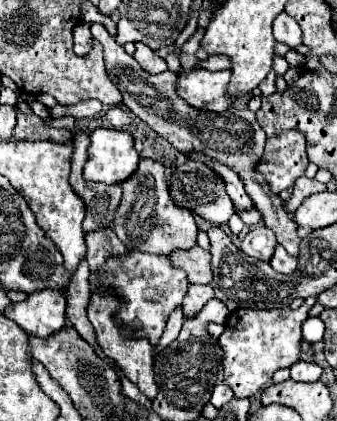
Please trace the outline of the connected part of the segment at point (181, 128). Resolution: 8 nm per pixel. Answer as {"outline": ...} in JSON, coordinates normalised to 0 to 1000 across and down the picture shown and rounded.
{"outline":[[[273,57],[267,62],[273,86],[309,109],[309,157],[326,181],[326,190],[344,200],[344,209],[362,219],[362,247],[421,290],[433,290],[469,323],[493,328],[528,361],[546,356],[605,356],[611,366],[629,366],[641,385],[665,385],[671,394],[688,394],[688,404],[706,409],[718,432],[730,437],[736,466],[748,480],[766,489],[766,499],[783,513],[789,542],[801,542],[825,580],[849,589],[855,603],[884,608],[884,580],[890,565],[878,556],[878,527],[855,518],[855,504],[837,494],[837,475],[825,461],[807,461],[795,442],[783,442],[783,423],[748,404],[760,385],[772,385],[777,361],[783,361],[783,337],[789,318],[760,290],[760,271],[742,266],[736,257],[677,257],[659,271],[617,271],[599,261],[570,261],[570,252],[546,247],[540,233],[522,223],[522,176],[516,171],[481,171],[481,176],[439,176],[427,171],[409,147],[368,124],[362,109],[344,105],[338,86],[320,81],[320,71],[303,57]]]}

